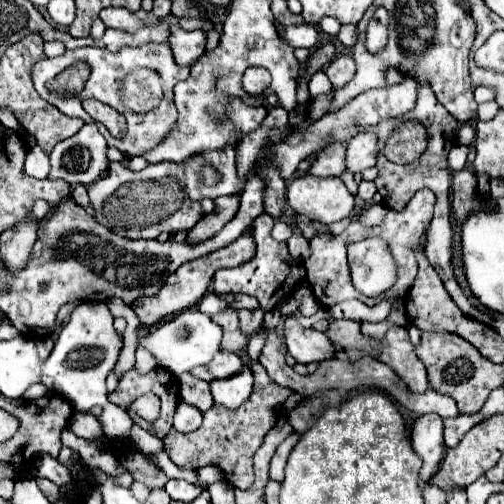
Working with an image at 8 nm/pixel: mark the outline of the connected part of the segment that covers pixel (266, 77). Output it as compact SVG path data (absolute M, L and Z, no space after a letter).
M249 68L243 76L243 88L249 94L261 94L269 88L269 84L271 84L271 74L261 68Z

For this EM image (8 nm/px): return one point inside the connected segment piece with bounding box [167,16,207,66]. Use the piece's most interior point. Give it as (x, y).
(188, 47)

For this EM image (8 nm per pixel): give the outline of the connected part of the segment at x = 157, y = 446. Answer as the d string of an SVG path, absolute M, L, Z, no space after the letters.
M133 426L133 428L131 428L131 436L129 436L129 438L135 442L135 446L137 446L143 454L165 452L165 446L163 446L161 438L149 434L147 430L143 430L143 428L139 428L139 426Z

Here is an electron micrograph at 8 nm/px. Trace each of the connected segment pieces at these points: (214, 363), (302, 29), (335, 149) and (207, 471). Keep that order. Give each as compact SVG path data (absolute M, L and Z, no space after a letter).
M221 348L221 350L215 354L215 358L207 364L209 372L211 372L213 378L217 378L217 380L229 378L229 376L237 374L237 372L241 370L241 366L243 366L243 360L241 360L237 354L227 352L227 350L223 350L223 348Z
M301 24L301 26L287 26L285 28L285 40L293 48L313 48L317 44L319 32L311 24Z
M329 144L321 150L317 160L311 164L309 174L317 178L329 178L329 176L341 176L345 172L345 144Z
M203 466L197 472L199 472L199 478L205 486L209 486L213 482L219 482L223 478L223 472L219 472L219 466Z

